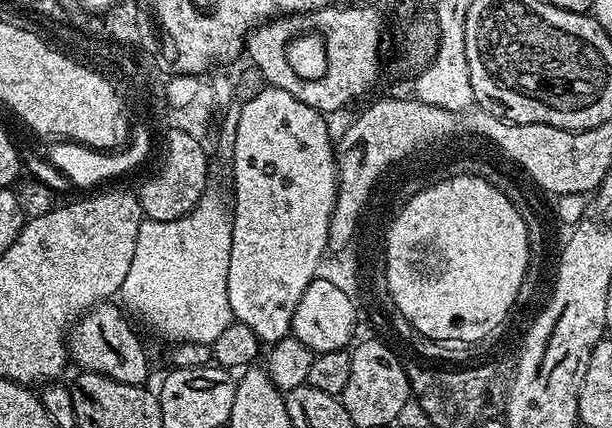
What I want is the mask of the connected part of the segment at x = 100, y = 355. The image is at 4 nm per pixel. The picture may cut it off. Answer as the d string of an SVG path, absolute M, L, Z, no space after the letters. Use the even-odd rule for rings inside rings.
M103 302L94 305L78 318L68 333L68 356L83 372L104 374L116 382L145 385L150 364L146 361L146 348L132 325L126 321L127 313L114 305ZM126 315L126 316L125 316Z

